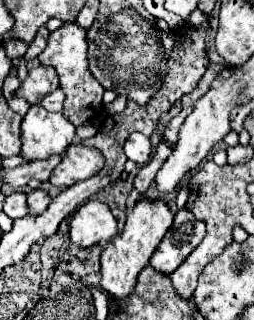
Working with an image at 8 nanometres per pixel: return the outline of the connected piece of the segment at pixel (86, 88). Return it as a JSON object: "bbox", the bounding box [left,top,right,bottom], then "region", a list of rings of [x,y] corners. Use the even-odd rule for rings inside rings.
{"bbox":[38,21,104,127],"region":[[[66,21],[60,29],[50,33],[48,45],[46,45],[44,53],[40,53],[38,59],[40,59],[40,63],[44,67],[54,67],[58,71],[60,89],[64,89],[64,93],[66,93],[66,101],[64,101],[62,113],[76,127],[82,125],[84,121],[92,119],[102,109],[104,87],[96,81],[96,77],[92,77],[92,73],[88,69],[88,41],[86,41],[86,31],[80,29],[80,25]]]}

